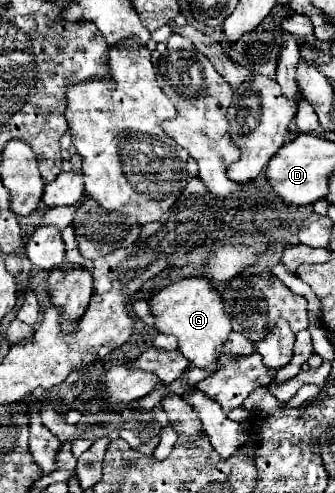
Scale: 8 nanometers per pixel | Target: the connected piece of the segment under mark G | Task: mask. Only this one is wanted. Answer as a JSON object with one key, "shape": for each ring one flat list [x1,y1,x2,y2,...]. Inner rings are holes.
{"shape":[[202,277,180,279,164,287,156,295,152,295,148,303,156,319,154,327,160,333,174,335,178,339,178,349,184,353,184,357,190,359,192,365,214,373,218,361,218,349,226,343,232,325,230,325,230,315,224,311,224,301,220,293,212,289,210,281]]}

